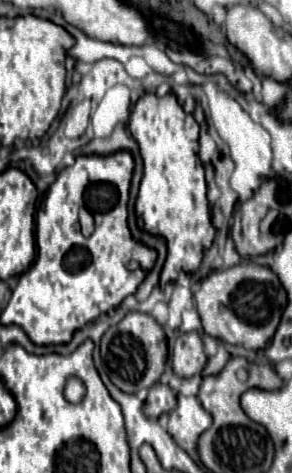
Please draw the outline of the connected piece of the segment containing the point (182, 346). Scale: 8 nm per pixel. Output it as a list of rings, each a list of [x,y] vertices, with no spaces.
[[[196,332],[180,334],[172,352],[172,368],[180,378],[190,378],[200,374],[206,364],[206,354],[202,350],[202,340]]]

